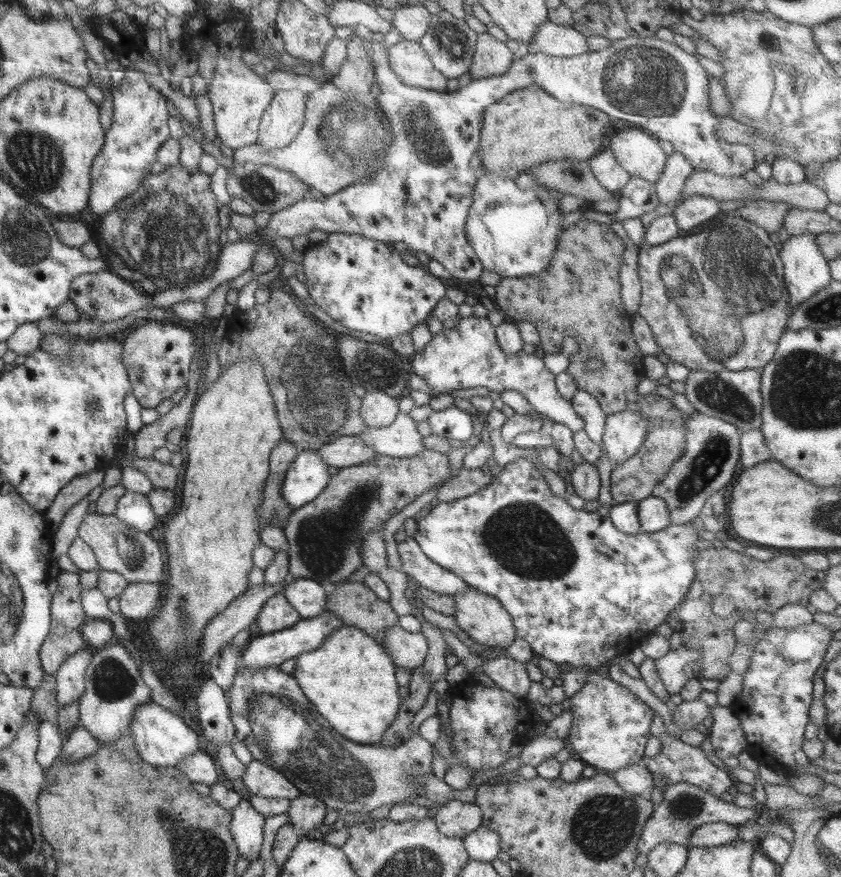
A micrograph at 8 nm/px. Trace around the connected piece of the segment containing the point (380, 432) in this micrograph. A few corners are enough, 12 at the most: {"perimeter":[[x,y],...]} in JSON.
{"perimeter":[[410,415],[357,434],[377,454],[410,458],[426,449]]}

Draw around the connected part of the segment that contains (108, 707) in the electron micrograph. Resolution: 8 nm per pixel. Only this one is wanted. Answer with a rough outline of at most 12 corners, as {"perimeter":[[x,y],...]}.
{"perimeter":[[122,638],[95,650],[77,700],[102,745],[129,734],[150,687]]}

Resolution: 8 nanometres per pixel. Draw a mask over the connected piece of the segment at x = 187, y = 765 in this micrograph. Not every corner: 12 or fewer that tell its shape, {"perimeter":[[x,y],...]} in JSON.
{"perimeter":[[204,748],[175,767],[190,782],[223,781],[214,754]]}

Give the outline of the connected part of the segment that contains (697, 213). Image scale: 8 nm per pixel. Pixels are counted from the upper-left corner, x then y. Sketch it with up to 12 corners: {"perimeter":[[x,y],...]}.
{"perimeter":[[696,195],[673,215],[684,233],[723,211],[719,200]]}

